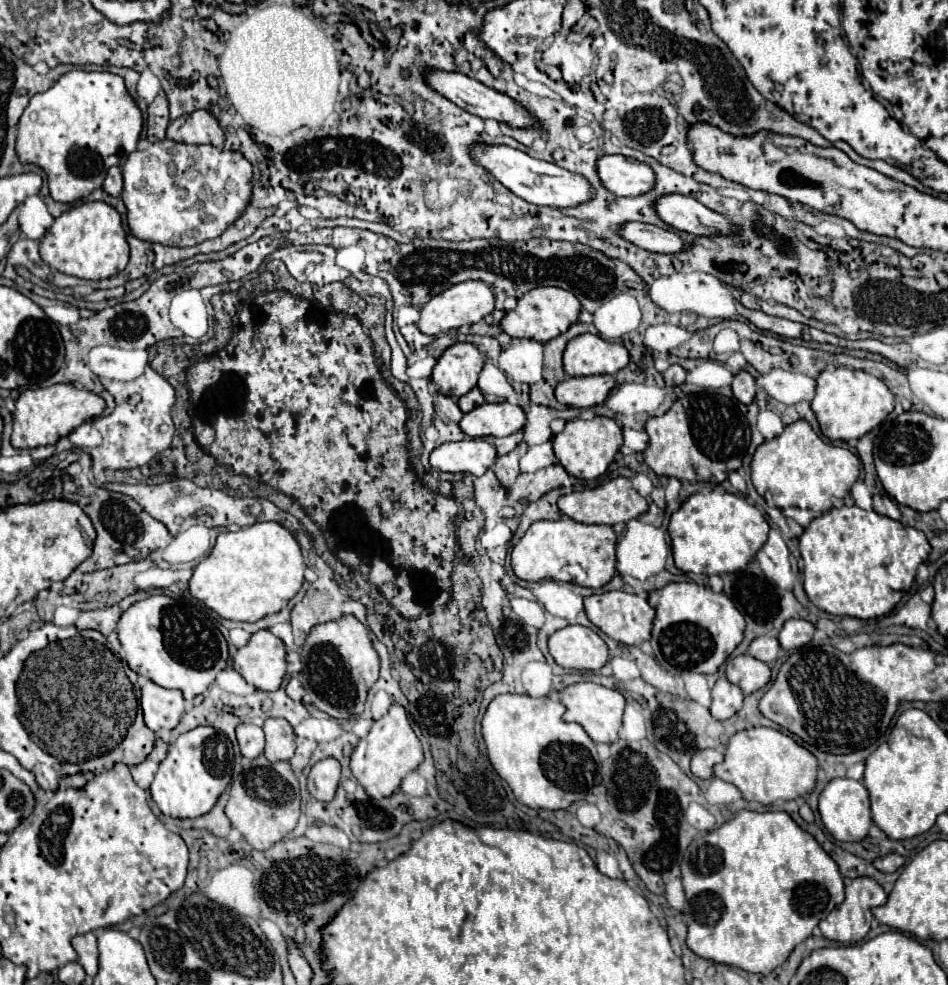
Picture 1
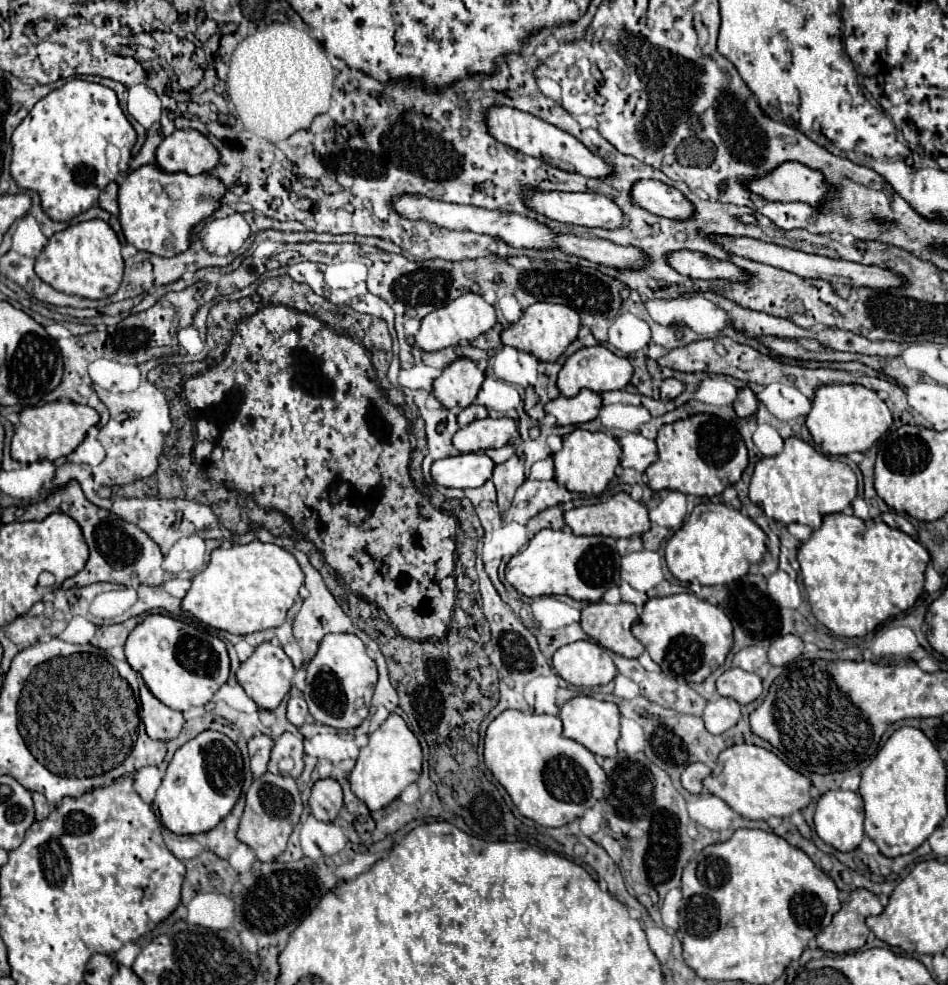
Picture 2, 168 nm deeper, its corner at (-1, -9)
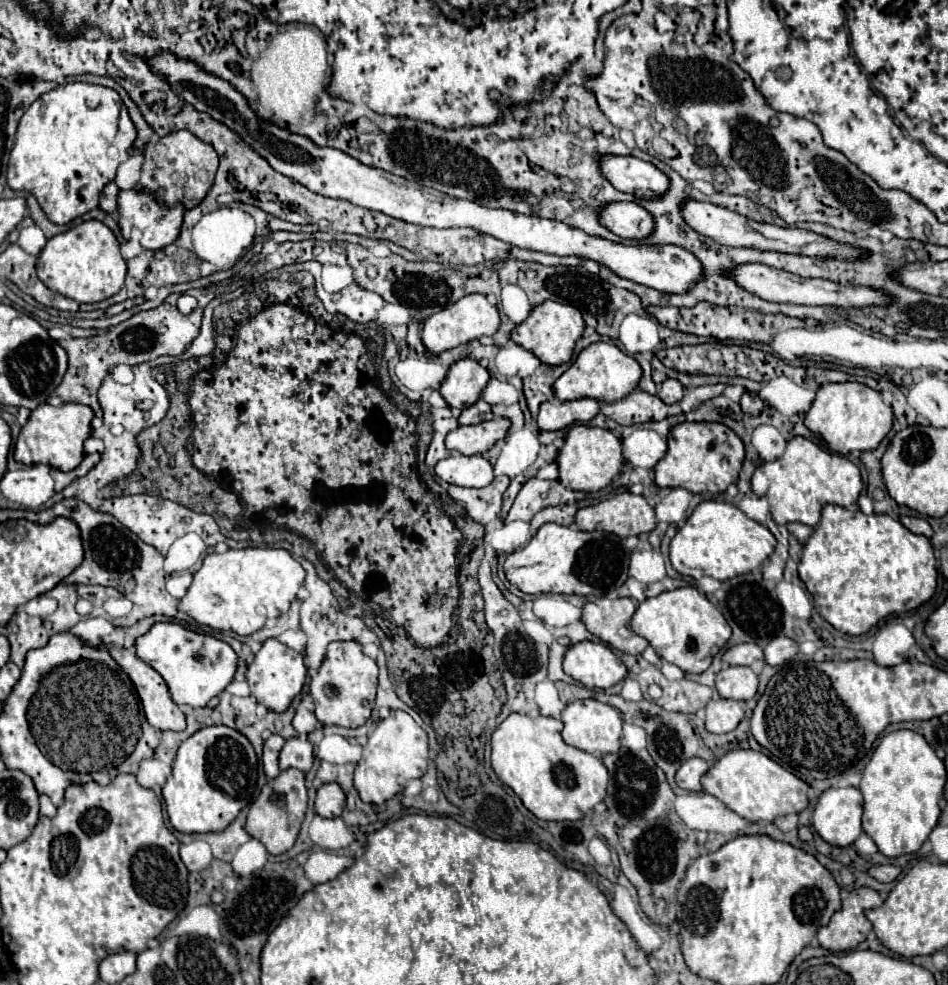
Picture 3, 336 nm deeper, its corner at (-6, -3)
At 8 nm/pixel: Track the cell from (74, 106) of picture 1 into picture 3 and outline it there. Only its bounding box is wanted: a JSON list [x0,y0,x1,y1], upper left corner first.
[6,83,136,225]

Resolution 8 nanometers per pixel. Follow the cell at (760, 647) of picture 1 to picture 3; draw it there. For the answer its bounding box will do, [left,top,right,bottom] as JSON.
[722,643,764,665]

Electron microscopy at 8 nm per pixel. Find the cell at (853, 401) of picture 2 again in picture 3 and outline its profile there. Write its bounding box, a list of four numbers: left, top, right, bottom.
[804,383,892,455]

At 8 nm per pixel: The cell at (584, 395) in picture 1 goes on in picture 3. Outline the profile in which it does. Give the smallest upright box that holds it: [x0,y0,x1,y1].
[536,399,600,431]

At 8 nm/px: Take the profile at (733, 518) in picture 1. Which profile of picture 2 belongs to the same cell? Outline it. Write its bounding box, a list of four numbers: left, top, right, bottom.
[665,503,765,585]

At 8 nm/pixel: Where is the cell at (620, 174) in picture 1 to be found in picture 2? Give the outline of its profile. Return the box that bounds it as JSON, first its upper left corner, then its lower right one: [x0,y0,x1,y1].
[629,179,693,219]

